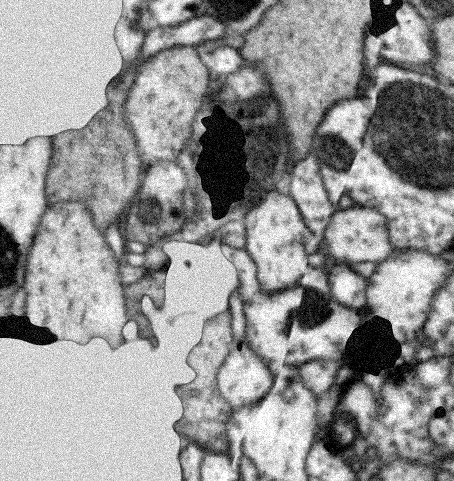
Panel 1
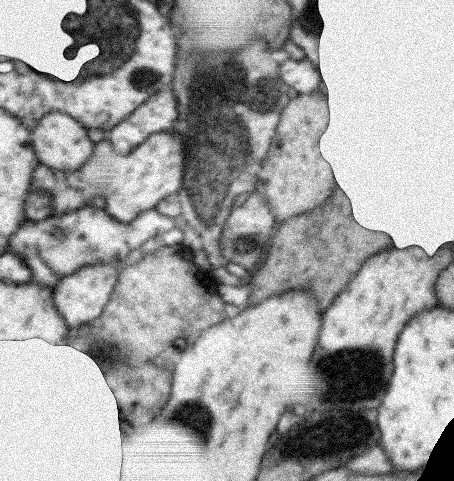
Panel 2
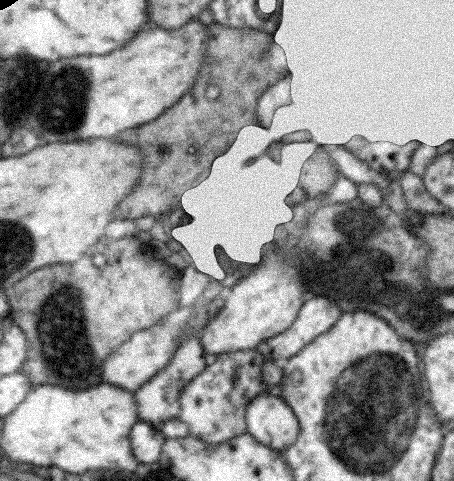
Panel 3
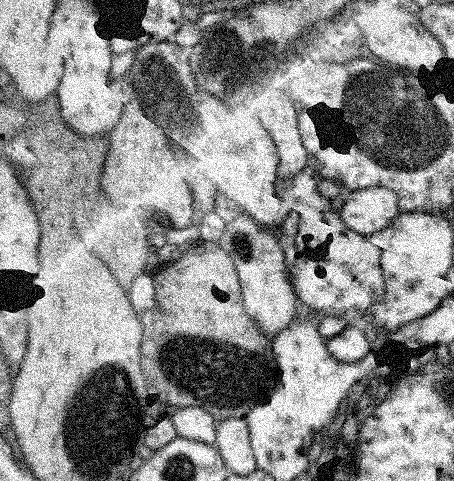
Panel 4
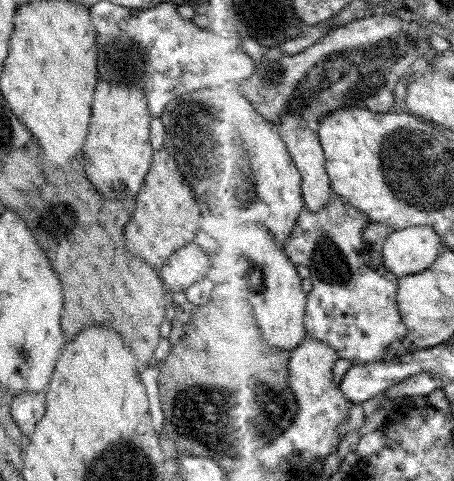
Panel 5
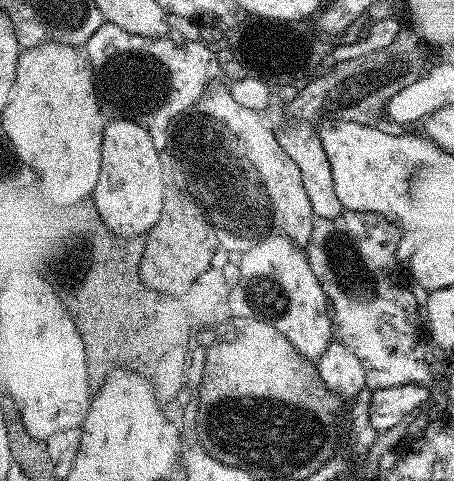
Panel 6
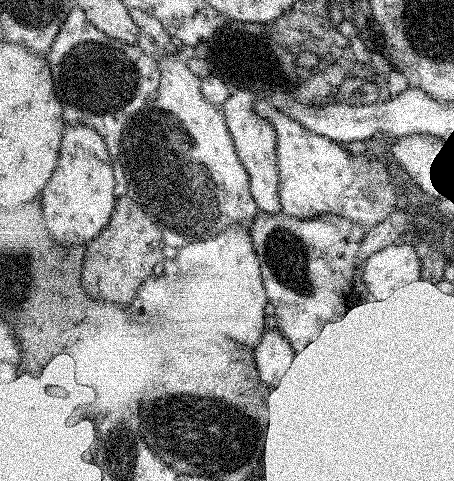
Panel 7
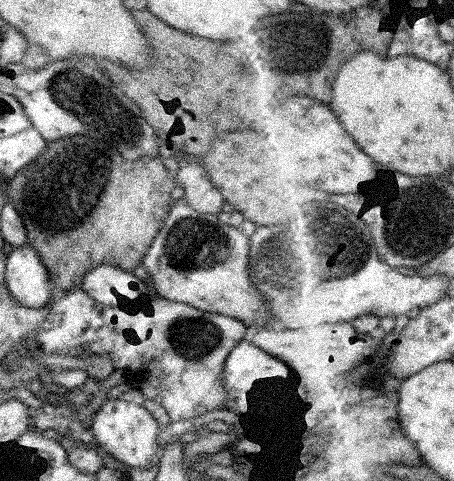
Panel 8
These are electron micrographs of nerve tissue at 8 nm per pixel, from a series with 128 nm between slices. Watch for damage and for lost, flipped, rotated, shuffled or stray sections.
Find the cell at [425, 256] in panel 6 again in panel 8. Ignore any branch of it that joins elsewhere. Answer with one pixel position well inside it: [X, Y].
[128, 433]

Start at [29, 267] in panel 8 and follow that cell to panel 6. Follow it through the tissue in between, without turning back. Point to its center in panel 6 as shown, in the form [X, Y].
[389, 407]

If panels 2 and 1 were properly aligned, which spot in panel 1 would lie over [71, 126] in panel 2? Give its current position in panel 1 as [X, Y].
[368, 212]

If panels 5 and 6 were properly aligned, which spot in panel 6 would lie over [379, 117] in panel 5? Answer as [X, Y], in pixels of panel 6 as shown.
[390, 138]

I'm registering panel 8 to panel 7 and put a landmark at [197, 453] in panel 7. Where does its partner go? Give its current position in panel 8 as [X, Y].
[47, 168]

